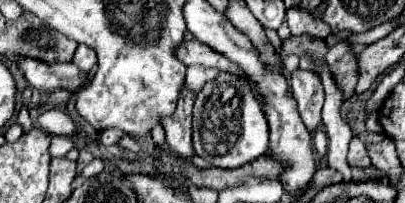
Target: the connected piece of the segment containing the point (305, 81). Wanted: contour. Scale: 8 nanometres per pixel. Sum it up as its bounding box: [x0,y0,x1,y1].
[290,71,324,133]

